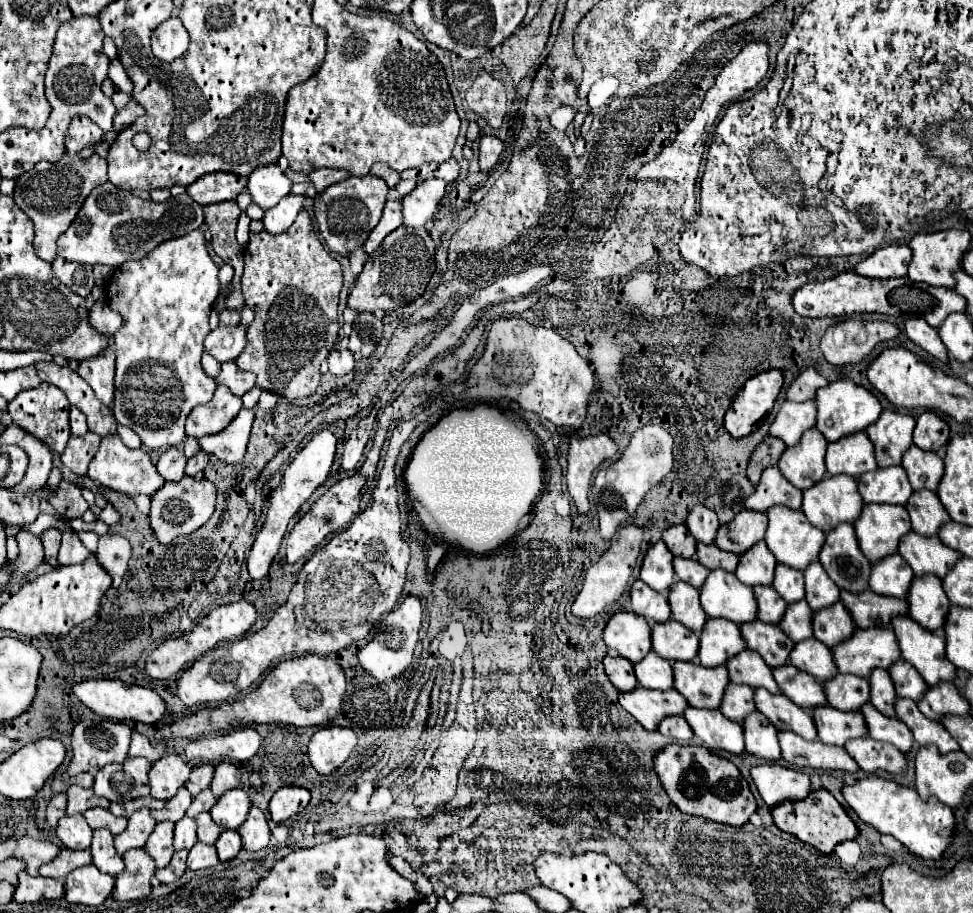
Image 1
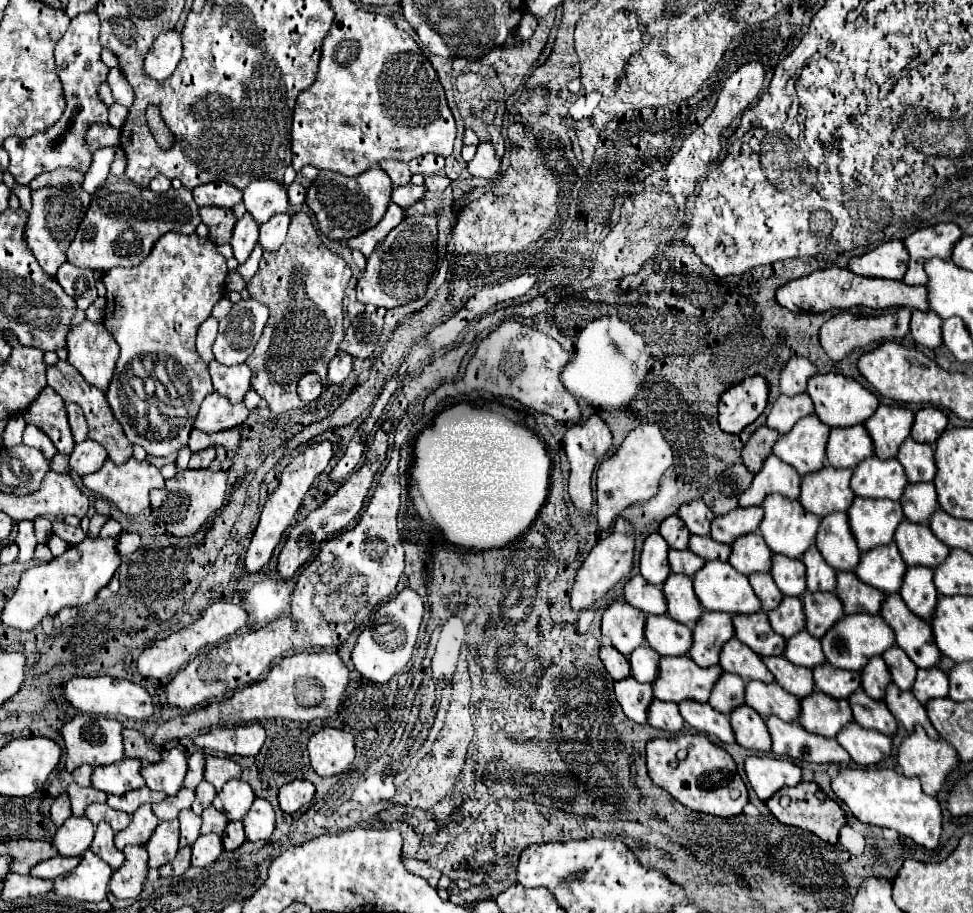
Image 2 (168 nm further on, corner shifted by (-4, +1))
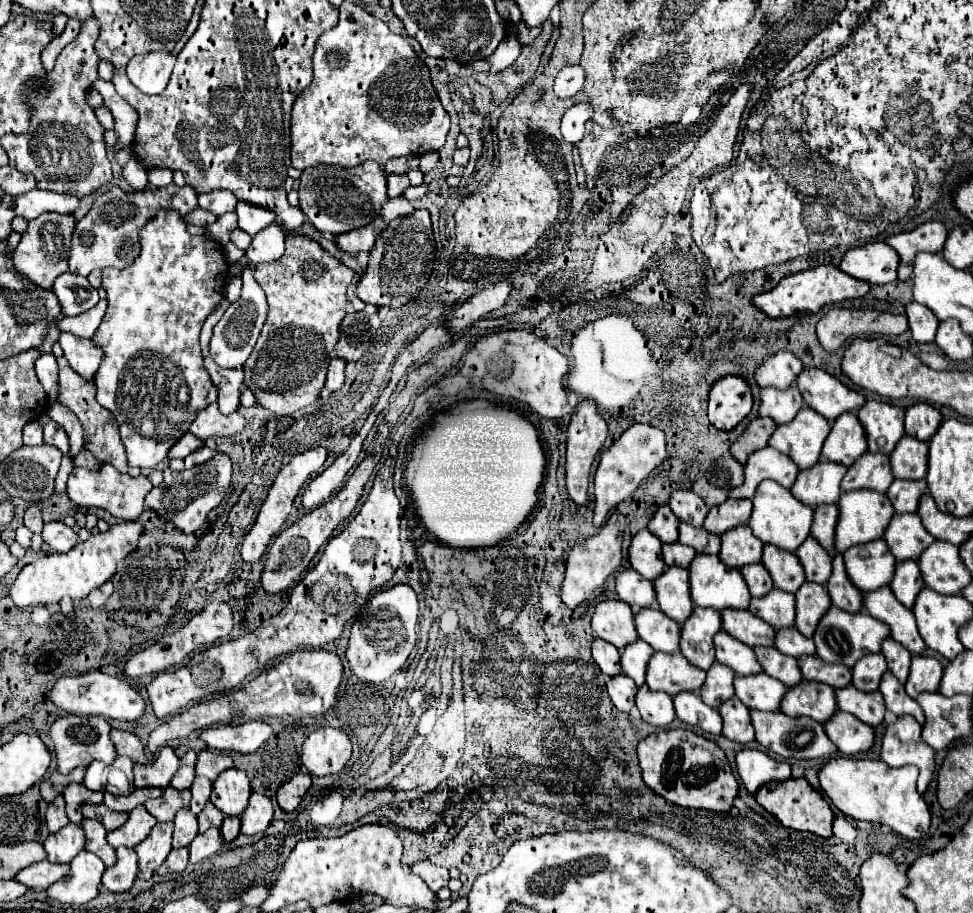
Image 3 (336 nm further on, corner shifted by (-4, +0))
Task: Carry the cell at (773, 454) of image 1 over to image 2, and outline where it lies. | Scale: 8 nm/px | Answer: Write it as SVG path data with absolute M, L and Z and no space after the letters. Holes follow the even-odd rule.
M760 426L752 438L748 440L748 444L744 446L742 450L742 458L744 458L744 464L746 468L752 472L752 474L758 474L766 456L772 454L772 446L776 444L776 440L780 438L780 434L776 430L768 430L766 426Z

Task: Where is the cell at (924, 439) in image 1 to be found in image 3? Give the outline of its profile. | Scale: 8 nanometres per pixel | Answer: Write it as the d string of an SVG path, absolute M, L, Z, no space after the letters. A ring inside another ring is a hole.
M914 403L906 407L904 429L906 429L906 435L910 437L916 437L920 441L930 441L930 435L936 433L940 423L942 423L940 411L936 411L928 403Z

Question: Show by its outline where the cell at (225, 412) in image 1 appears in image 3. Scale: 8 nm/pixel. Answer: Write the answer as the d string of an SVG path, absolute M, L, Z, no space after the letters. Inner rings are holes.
M216 403L198 411L196 419L190 423L190 433L202 441L206 441L208 437L236 435L242 429L244 429L244 417L240 413L232 413L228 417L220 415Z

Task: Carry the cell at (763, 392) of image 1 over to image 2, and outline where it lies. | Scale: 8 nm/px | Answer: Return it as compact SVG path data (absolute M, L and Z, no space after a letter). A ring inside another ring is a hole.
M752 376L726 390L720 398L718 420L720 428L730 434L740 434L752 424L768 404L768 382L764 376Z

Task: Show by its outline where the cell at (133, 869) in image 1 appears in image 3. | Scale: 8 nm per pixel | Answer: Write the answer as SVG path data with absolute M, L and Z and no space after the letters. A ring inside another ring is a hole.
M118 847L116 855L118 855L116 865L112 865L104 871L102 881L104 881L104 889L108 889L112 893L122 893L132 887L132 883L138 875L138 857L136 857L134 849L126 849L126 847Z

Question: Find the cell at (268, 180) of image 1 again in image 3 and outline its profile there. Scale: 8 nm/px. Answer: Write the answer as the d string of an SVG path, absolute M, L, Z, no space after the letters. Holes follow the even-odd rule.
M238 201L236 215L238 215L238 229L248 233L250 237L254 237L258 231L268 227L276 219L272 211L264 211L262 207L252 207L250 203L244 201Z

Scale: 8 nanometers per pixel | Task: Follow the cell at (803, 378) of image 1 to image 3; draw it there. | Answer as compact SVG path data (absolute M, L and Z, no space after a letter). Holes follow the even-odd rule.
M778 351L776 355L766 357L760 367L754 371L754 379L760 387L790 387L796 381L796 375L804 369L802 361L788 351Z

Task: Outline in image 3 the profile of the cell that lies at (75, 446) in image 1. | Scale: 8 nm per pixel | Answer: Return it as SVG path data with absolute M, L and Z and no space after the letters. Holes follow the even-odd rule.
M82 449L82 451L76 455L74 465L76 465L76 467L86 467L86 469L92 469L92 467L98 467L100 463L96 461L96 457L94 457L90 451Z

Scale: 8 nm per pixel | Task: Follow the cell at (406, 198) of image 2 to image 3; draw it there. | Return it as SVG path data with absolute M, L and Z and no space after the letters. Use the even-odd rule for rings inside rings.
M388 173L388 175L386 175L386 181L388 181L388 197L390 197L390 199L400 197L402 191L410 185L410 181L408 181L406 175L394 175L394 173Z

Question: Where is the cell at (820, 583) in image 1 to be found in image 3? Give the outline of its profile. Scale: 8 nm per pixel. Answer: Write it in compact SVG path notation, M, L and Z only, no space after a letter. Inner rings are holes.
M812 535L796 549L796 555L804 565L808 581L820 585L828 581L828 577L832 575L832 555L828 555L828 551Z

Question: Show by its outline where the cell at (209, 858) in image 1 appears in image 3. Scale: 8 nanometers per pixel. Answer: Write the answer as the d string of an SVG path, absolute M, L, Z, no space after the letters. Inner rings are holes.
M210 827L206 833L200 833L194 837L194 841L188 845L190 849L190 863L198 863L210 855L214 855L222 847L222 835L216 827Z

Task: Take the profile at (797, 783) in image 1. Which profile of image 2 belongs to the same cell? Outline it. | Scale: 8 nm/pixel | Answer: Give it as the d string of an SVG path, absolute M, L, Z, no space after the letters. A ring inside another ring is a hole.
M758 758L746 760L746 776L754 792L762 802L772 798L782 786L798 786L802 782L800 766L780 758Z

